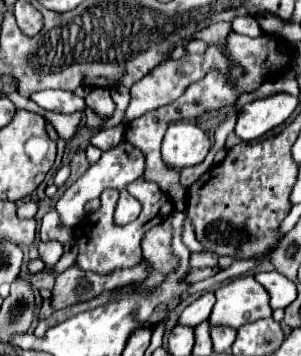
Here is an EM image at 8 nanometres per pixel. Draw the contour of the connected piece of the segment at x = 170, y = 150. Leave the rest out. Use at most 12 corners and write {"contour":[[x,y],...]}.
{"contour":[[191,122],[167,128],[161,154],[171,168],[205,160],[211,142]]}

